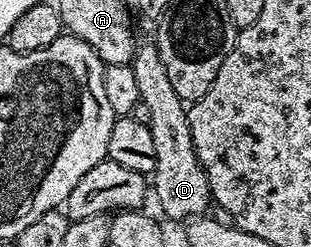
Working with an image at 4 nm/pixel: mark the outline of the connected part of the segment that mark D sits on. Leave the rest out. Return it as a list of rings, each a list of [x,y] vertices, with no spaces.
[[[138,44],[137,54],[133,56],[131,64],[141,92],[141,104],[145,106],[151,139],[155,139],[155,167],[151,174],[152,192],[153,189],[157,192],[157,201],[171,220],[184,222],[186,219],[200,217],[210,208],[211,198],[207,175],[199,163],[199,155],[191,139],[186,102],[181,101],[179,95],[175,95],[175,87],[171,87],[167,79],[167,71],[163,67],[163,59],[156,44]]]

